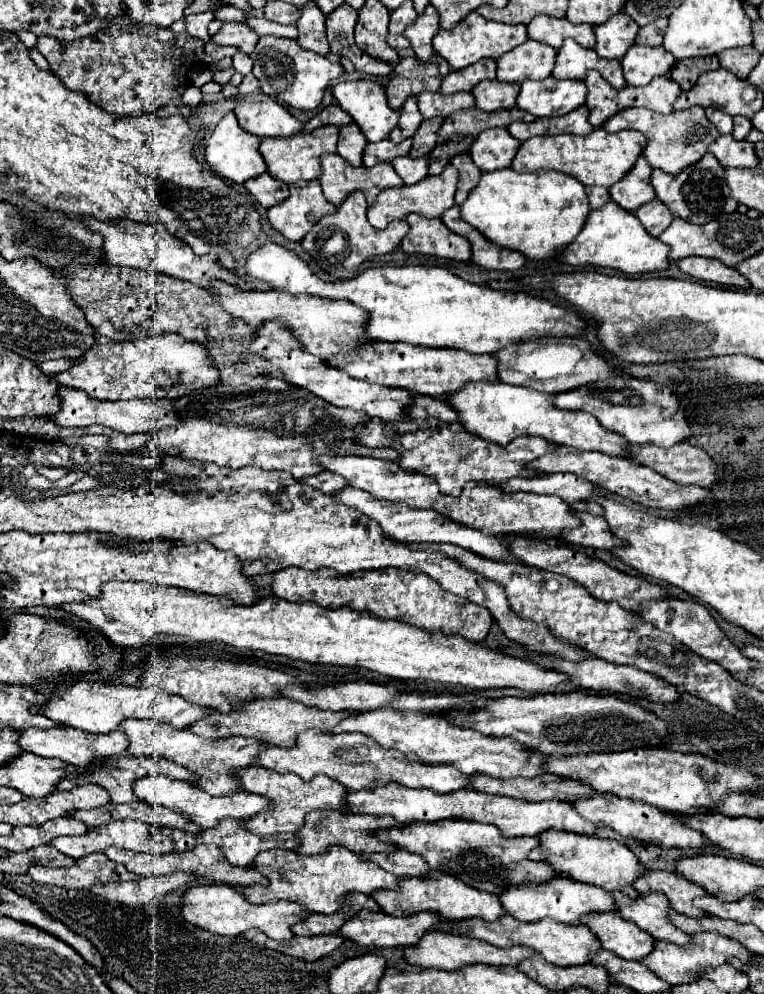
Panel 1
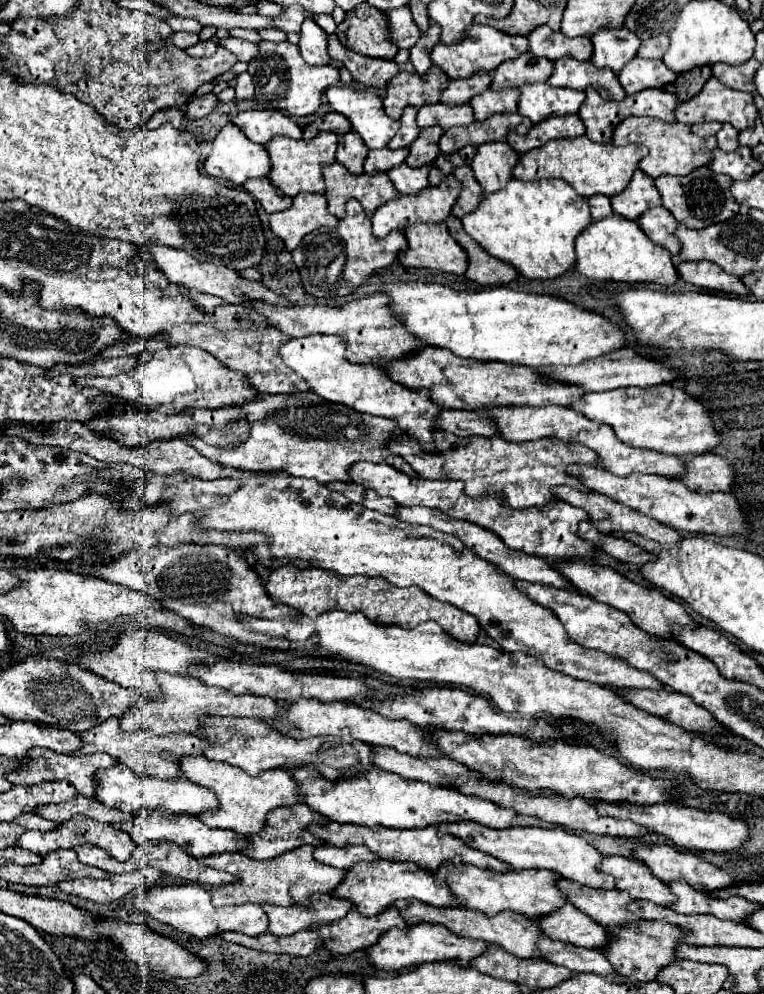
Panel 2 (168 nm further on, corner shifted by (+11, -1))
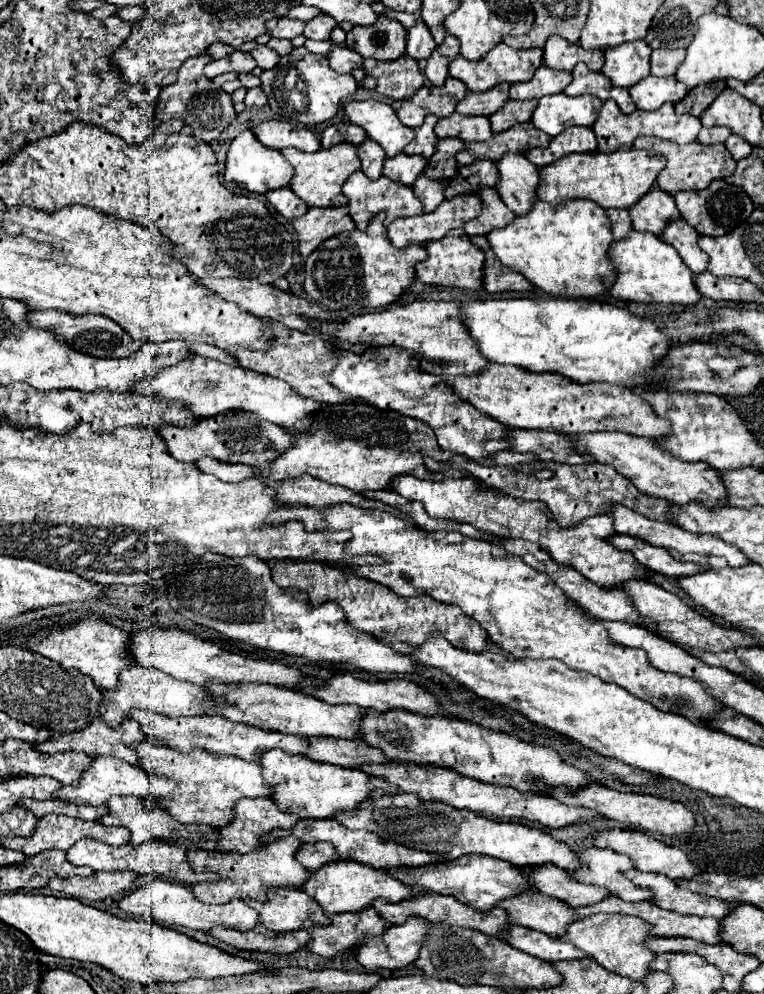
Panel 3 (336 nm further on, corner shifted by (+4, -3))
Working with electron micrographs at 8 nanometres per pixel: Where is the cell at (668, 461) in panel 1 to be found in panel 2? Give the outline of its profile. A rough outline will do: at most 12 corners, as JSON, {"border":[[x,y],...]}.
{"border":[[717,454],[685,458],[677,476],[693,492],[727,492],[729,462]]}

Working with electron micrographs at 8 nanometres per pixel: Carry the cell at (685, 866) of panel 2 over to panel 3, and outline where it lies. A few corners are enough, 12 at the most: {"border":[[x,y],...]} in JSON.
{"border":[[610,828],[596,846],[626,854],[634,868],[672,880],[700,870],[678,848],[638,832]]}

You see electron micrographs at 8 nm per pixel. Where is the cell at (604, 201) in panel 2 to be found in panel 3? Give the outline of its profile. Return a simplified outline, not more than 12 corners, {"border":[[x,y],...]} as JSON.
{"border":[[606,210],[616,240],[624,240],[630,230],[628,210]]}

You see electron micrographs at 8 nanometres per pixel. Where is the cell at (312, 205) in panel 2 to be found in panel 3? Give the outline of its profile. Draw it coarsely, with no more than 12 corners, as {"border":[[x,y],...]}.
{"border":[[346,206],[310,208],[292,226],[304,258],[356,228]]}

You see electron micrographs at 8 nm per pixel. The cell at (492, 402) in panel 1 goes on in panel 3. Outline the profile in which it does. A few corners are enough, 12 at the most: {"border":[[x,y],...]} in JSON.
{"border":[[624,432],[570,436],[642,494],[728,504],[718,470]]}

